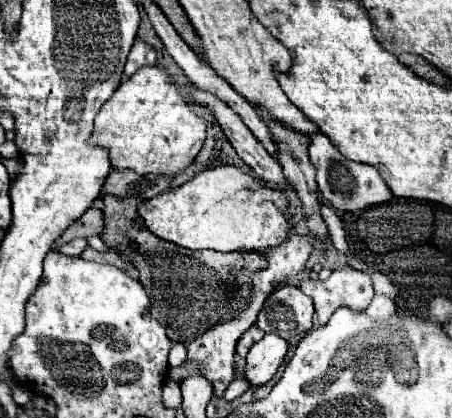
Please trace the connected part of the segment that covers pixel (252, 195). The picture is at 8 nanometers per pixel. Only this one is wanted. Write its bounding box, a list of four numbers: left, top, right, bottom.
[138,165,288,251]

